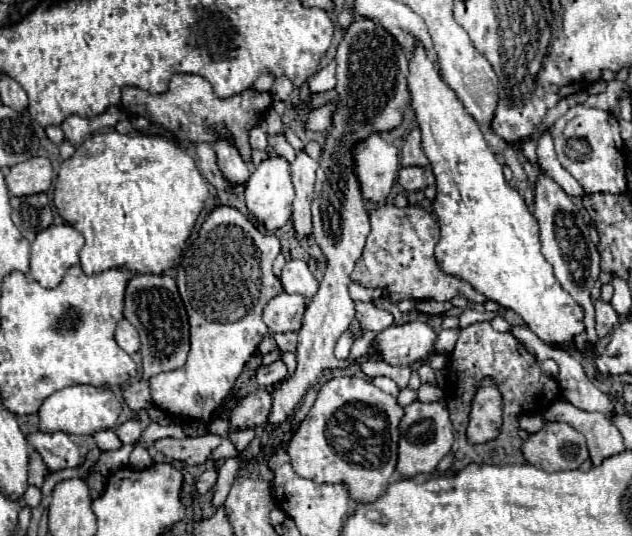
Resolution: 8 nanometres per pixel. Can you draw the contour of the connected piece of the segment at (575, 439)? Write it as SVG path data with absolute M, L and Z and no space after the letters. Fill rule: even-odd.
M546 421L538 433L522 443L524 459L544 471L578 469L588 459L586 439L568 423Z

